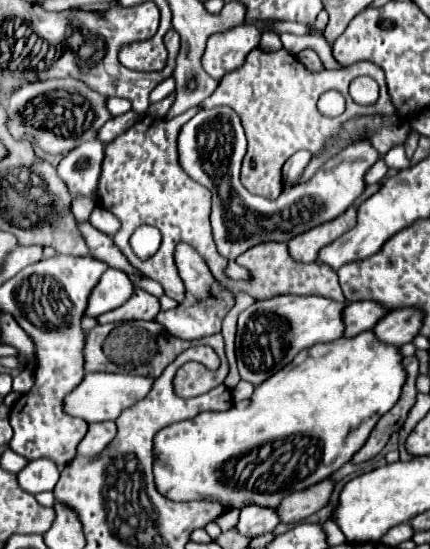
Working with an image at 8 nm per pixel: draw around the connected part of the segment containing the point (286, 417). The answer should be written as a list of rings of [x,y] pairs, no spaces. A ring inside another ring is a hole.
[[[373,331],[359,333],[357,337],[341,337],[335,339],[333,343],[319,343],[319,345],[315,343],[313,347],[301,351],[301,355],[297,355],[293,363],[289,363],[289,367],[283,367],[281,371],[277,371],[277,375],[261,383],[249,401],[239,401],[229,411],[215,411],[215,413],[205,411],[189,421],[179,421],[161,429],[155,437],[155,465],[153,465],[157,489],[171,501],[187,501],[185,497],[213,497],[209,501],[217,501],[225,507],[241,509],[247,503],[275,507],[281,503],[285,495],[327,479],[347,461],[351,461],[353,453],[357,453],[369,439],[369,433],[373,431],[377,419],[397,403],[403,383],[405,383],[405,371],[399,347],[381,343]],[[287,437],[291,437],[293,459],[289,467],[287,465],[283,467],[283,477],[275,483],[271,481],[269,491],[257,491],[257,489],[249,491],[245,487],[239,487],[237,483],[231,483],[231,479],[225,477],[223,469],[229,461],[241,459],[245,453],[263,447],[265,443]]]

